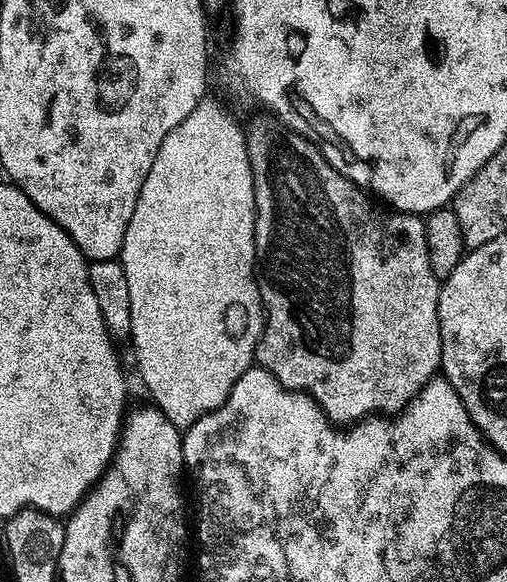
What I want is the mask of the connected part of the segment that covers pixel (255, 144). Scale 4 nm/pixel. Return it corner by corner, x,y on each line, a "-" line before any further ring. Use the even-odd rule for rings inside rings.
265,114
265,117
258,124
248,125
245,128
245,145
247,146
247,154
251,162
251,174
253,175
253,185
255,186
255,246
257,247
255,275
257,277
257,289
261,295
261,306
265,309
265,329
261,331
261,341
257,343
256,363
260,367
266,368
283,387
290,388
296,392
308,392
320,404
326,416
336,425
349,426
372,414
396,414
400,412
409,401
416,398
417,391
428,380
434,379
438,375
441,367
441,331
439,330
439,294
441,293
441,285
438,276
431,270
431,262
427,254
425,220
420,215
412,212
390,210
388,207
375,202
374,197
366,192
365,189
360,188
358,184
351,183
343,174
339,174
339,170
335,170
335,166
331,166
331,162
327,162
327,158
323,158
323,154
317,149
317,145
312,140
308,140
305,136
300,136
299,133
288,128
286,124
282,124
272,114

